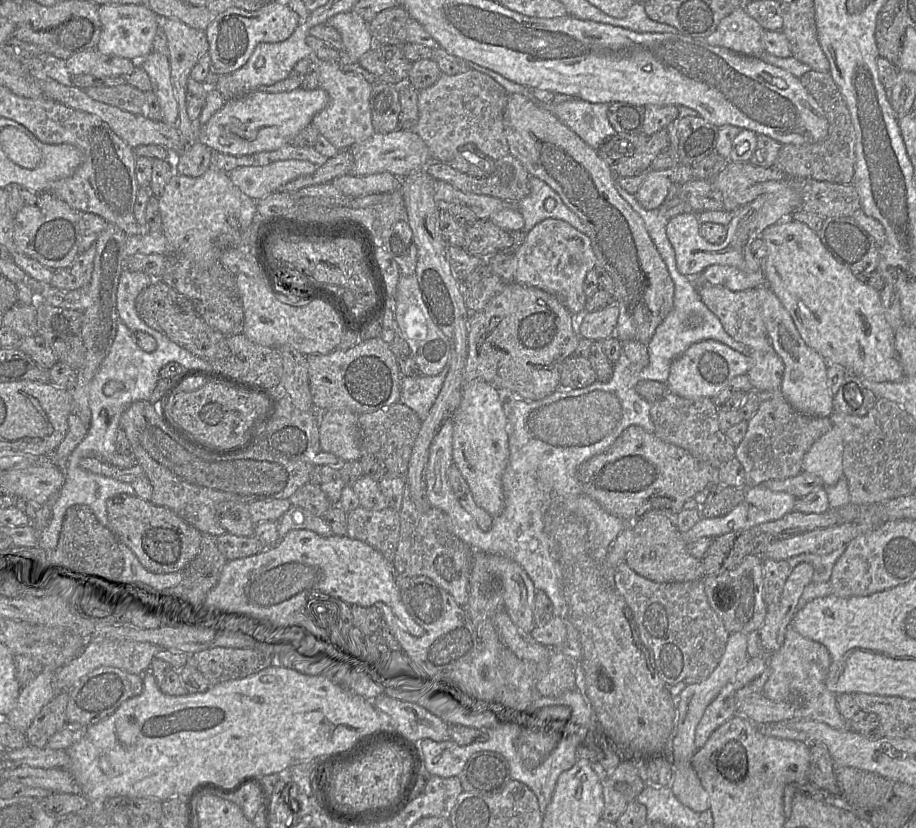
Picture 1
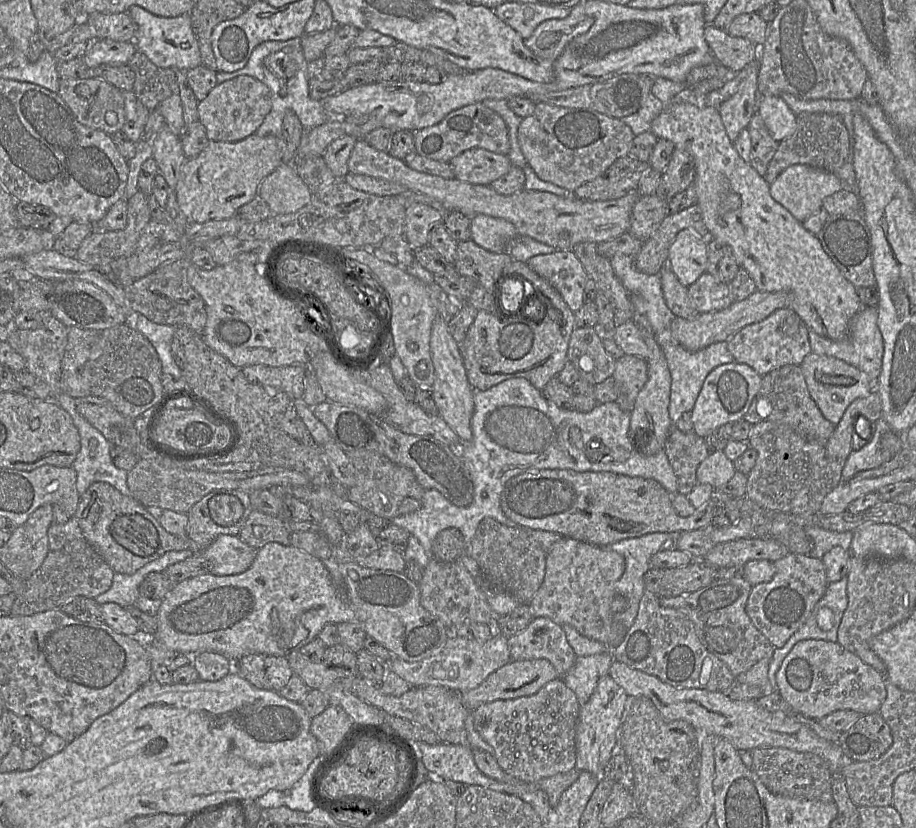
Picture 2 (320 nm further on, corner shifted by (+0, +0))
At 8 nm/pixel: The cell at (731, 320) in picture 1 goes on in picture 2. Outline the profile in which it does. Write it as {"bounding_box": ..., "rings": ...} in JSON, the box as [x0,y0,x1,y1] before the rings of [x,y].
{"bounding_box":[660,266,700,319],"rings":[[[665,266],[660,271],[665,303],[674,316],[693,319],[700,313],[691,305],[688,287],[683,286],[673,271]]]}

